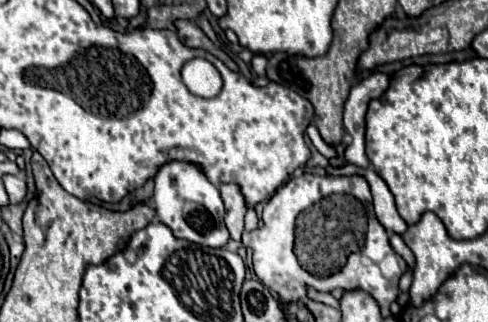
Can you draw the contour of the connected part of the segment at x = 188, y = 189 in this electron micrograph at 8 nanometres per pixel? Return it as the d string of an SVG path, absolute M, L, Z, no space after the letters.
M170 162L162 166L154 178L152 204L158 220L166 224L176 238L210 248L220 248L228 242L228 230L224 226L224 204L220 192L194 164Z

